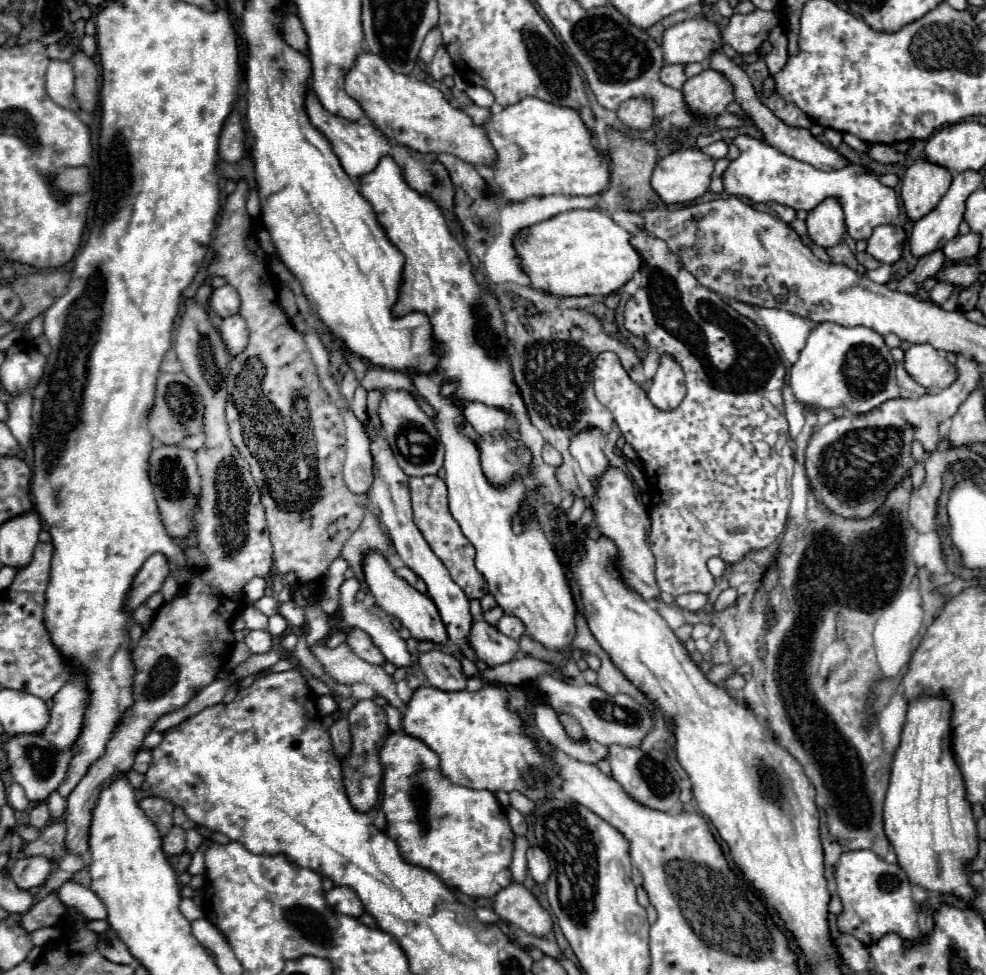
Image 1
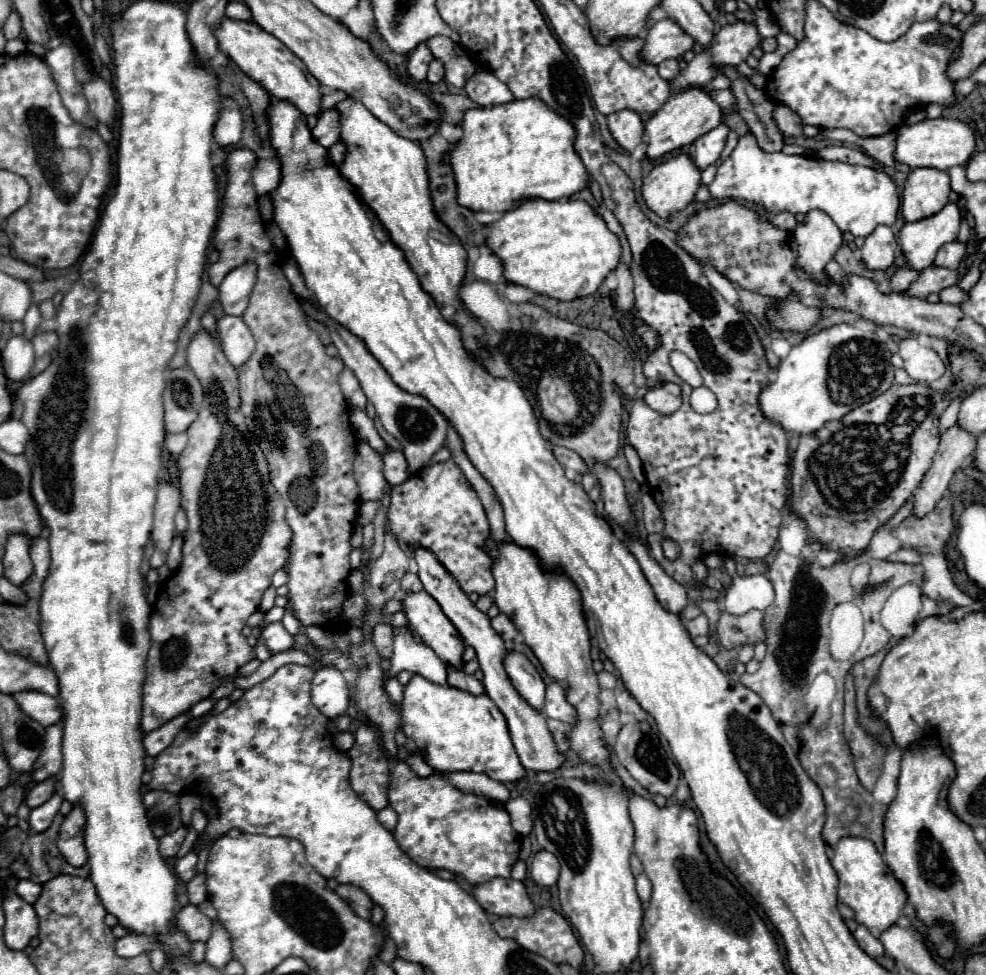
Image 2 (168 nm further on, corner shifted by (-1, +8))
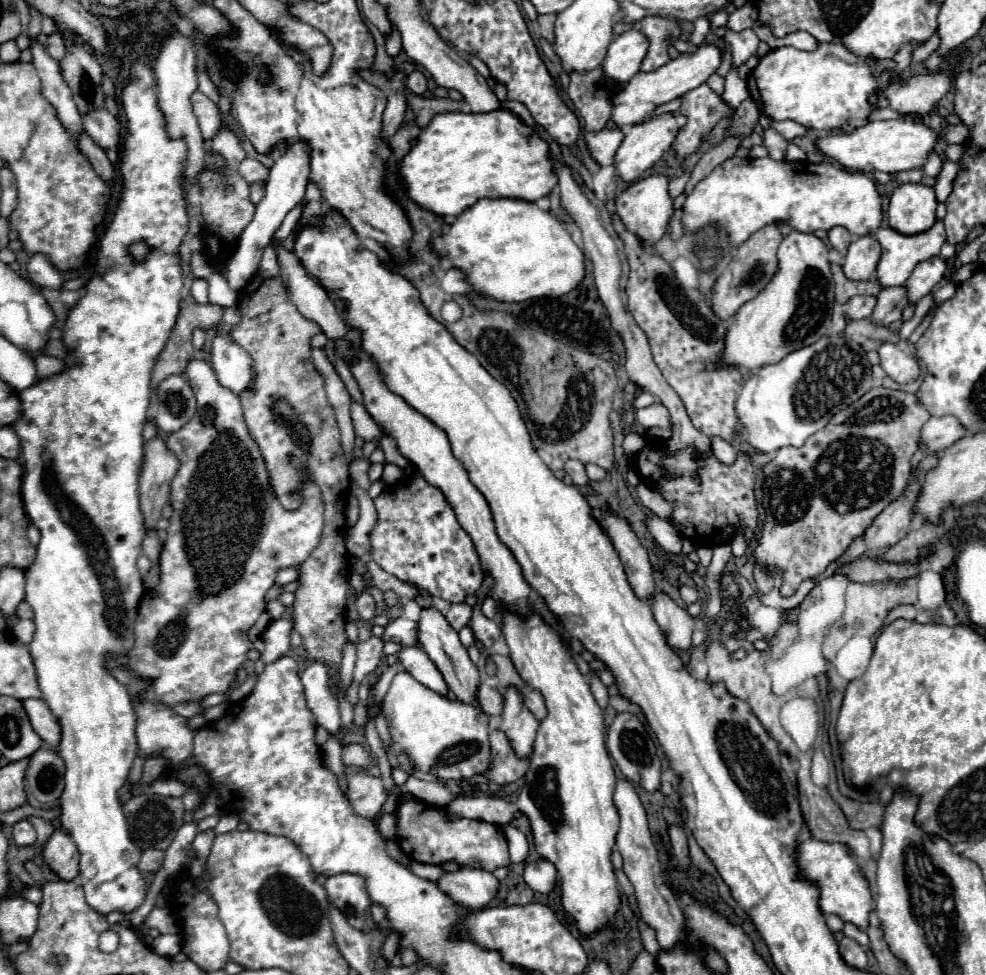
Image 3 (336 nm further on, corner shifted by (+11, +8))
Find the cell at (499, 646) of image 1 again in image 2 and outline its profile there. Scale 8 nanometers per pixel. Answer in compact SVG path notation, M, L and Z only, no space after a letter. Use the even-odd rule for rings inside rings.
M509 652L505 656L505 670L515 686L515 690L521 694L521 698L535 710L543 708L545 702L545 684L539 672L533 668L533 664L519 652Z

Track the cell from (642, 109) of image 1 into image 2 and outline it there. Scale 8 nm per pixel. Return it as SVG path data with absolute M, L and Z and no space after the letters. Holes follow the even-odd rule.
M615 112L613 116L607 116L607 126L617 144L627 152L633 152L633 148L643 140L645 128L637 112Z

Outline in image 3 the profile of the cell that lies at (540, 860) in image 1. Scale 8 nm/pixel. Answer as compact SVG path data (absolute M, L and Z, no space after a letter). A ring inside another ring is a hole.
M539 858L537 862L525 864L523 880L531 890L537 890L541 894L549 894L555 886L555 868L547 860Z

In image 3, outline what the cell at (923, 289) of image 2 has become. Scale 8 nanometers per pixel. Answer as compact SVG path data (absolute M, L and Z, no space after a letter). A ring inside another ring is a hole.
M897 286L897 288L881 288L879 296L877 296L877 306L873 310L871 320L877 324L891 324L895 320L901 320L903 310L909 306L907 304L907 292L905 286Z

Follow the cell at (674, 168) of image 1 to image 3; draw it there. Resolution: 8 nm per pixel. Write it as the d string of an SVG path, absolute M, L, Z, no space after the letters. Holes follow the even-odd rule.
M651 174L647 178L641 178L629 184L629 188L617 196L615 212L619 214L627 230L637 234L647 246L655 244L667 232L667 224L673 216L673 198L669 196L669 178L665 174Z

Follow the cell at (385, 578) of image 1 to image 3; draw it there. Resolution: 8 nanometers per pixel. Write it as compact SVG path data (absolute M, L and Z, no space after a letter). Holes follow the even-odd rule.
M423 608L421 610L419 622L417 622L417 642L423 648L423 652L431 658L431 662L439 668L439 672L443 674L447 686L455 692L455 696L465 704L475 704L475 692L477 692L477 684L479 684L479 670L469 660L467 650L459 642L457 632L449 626L447 618L437 608Z

